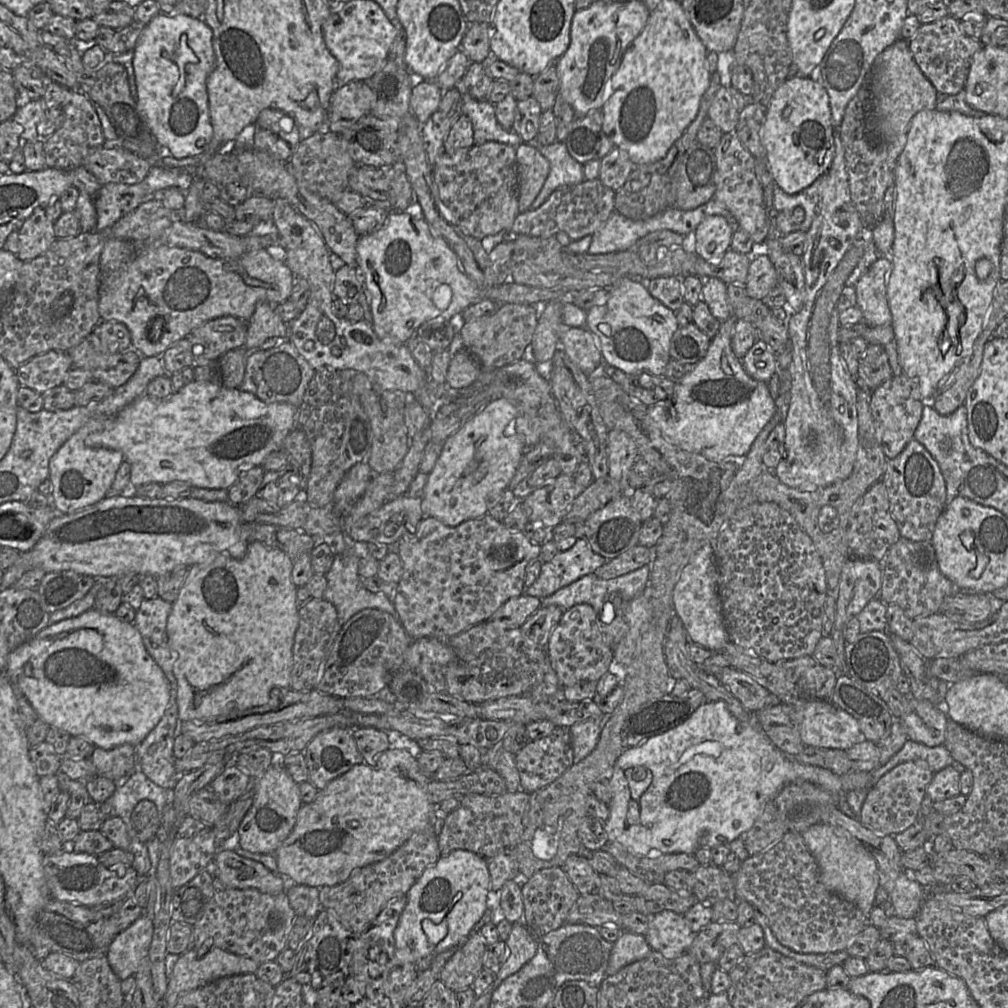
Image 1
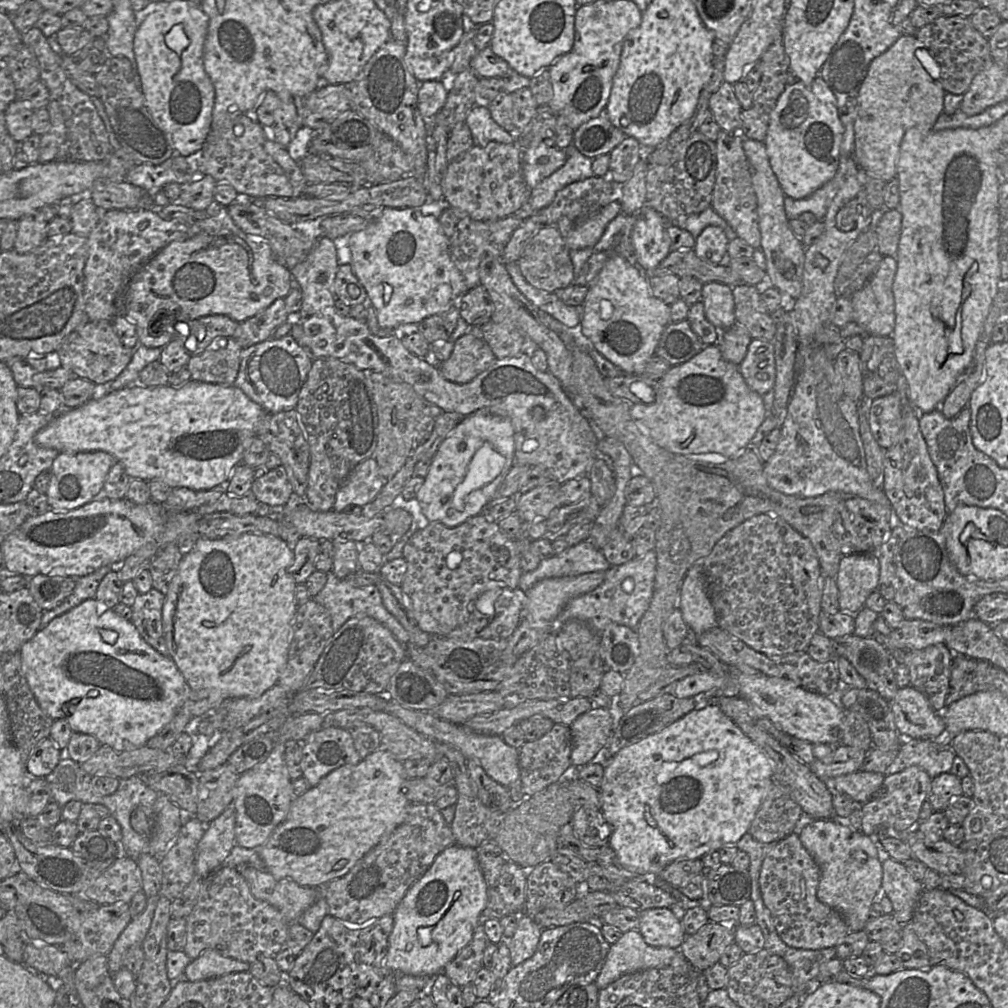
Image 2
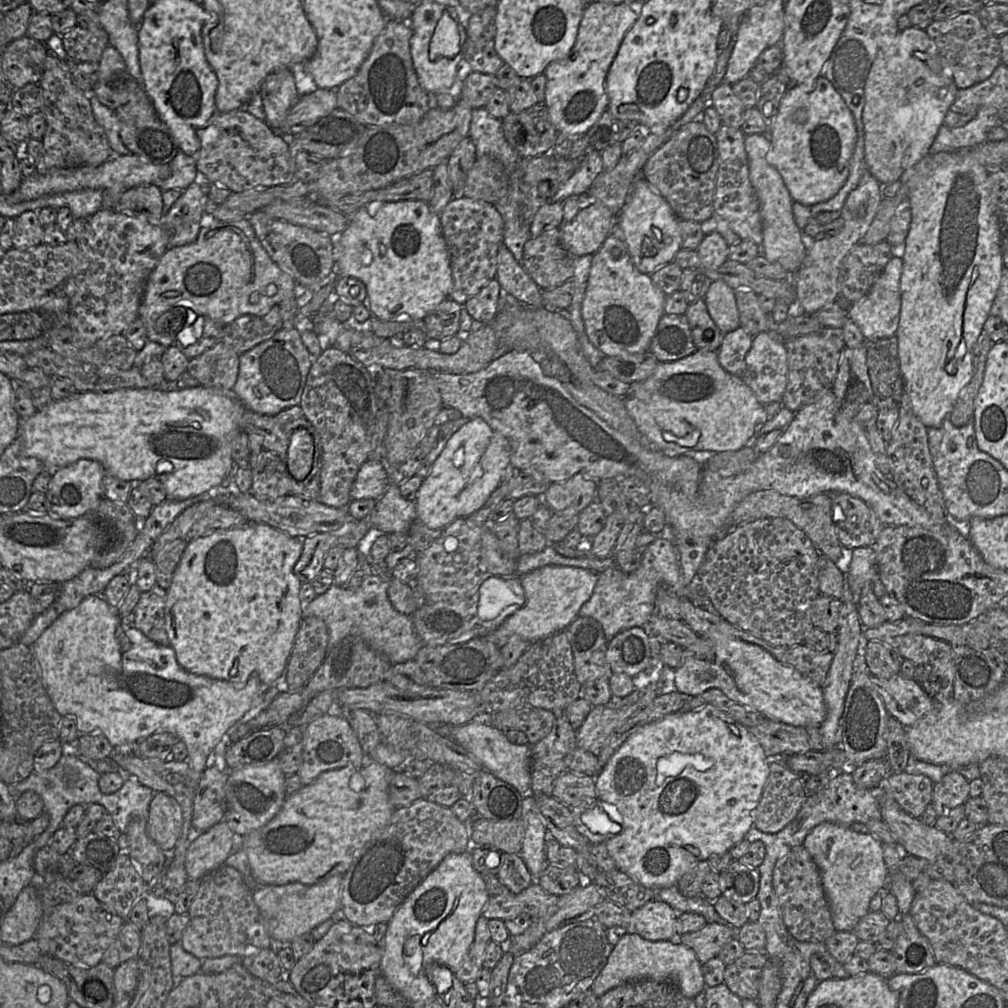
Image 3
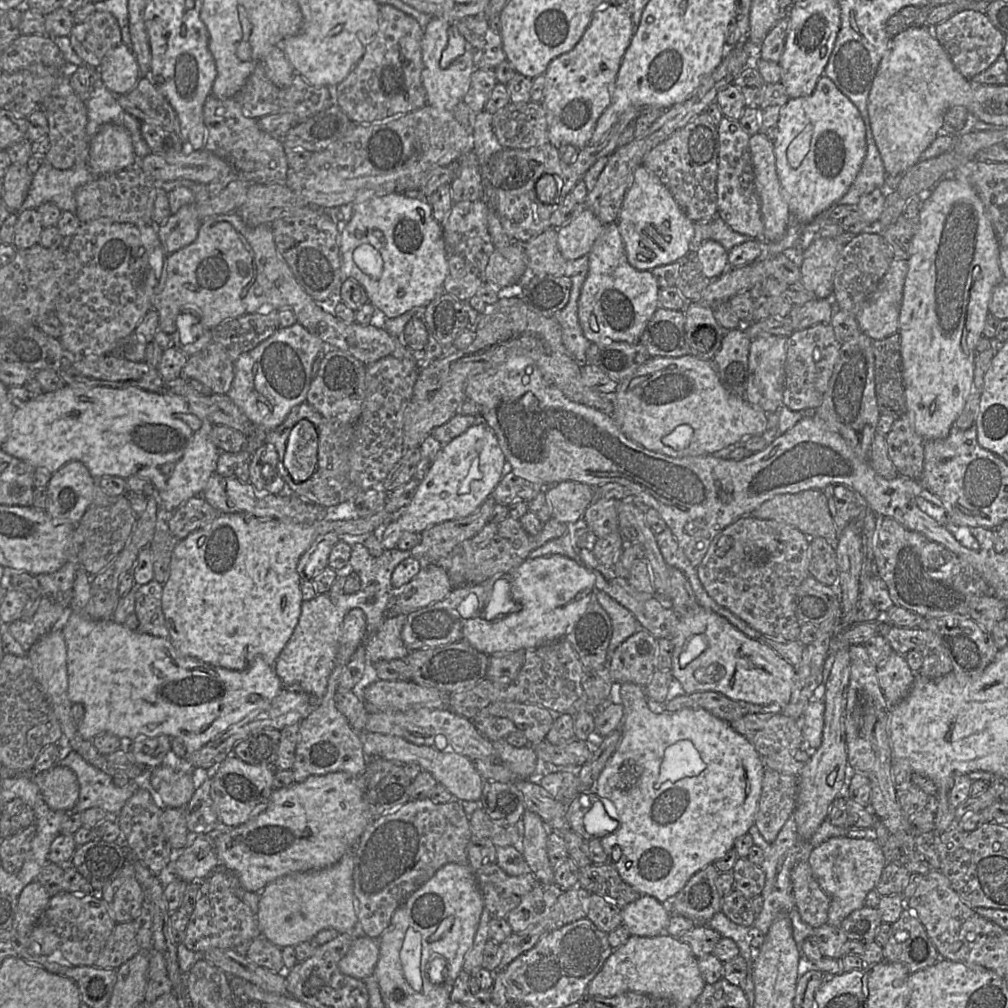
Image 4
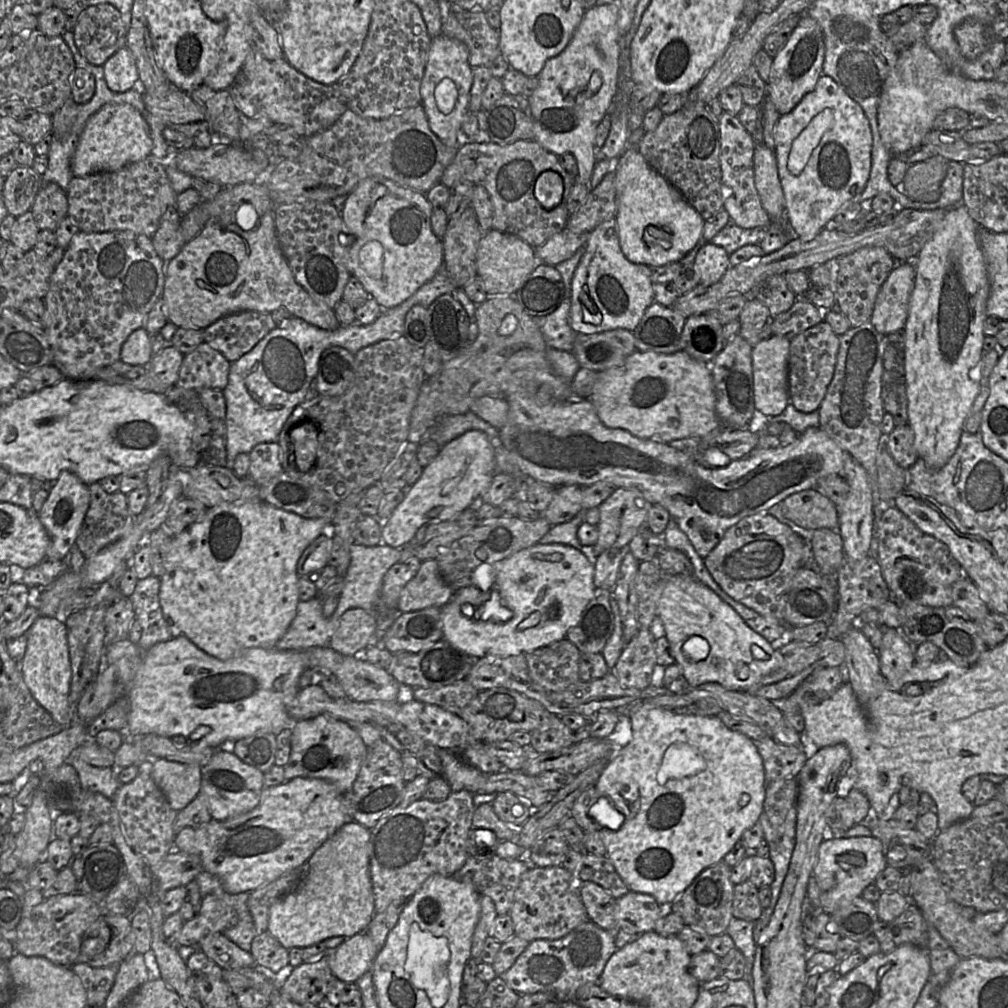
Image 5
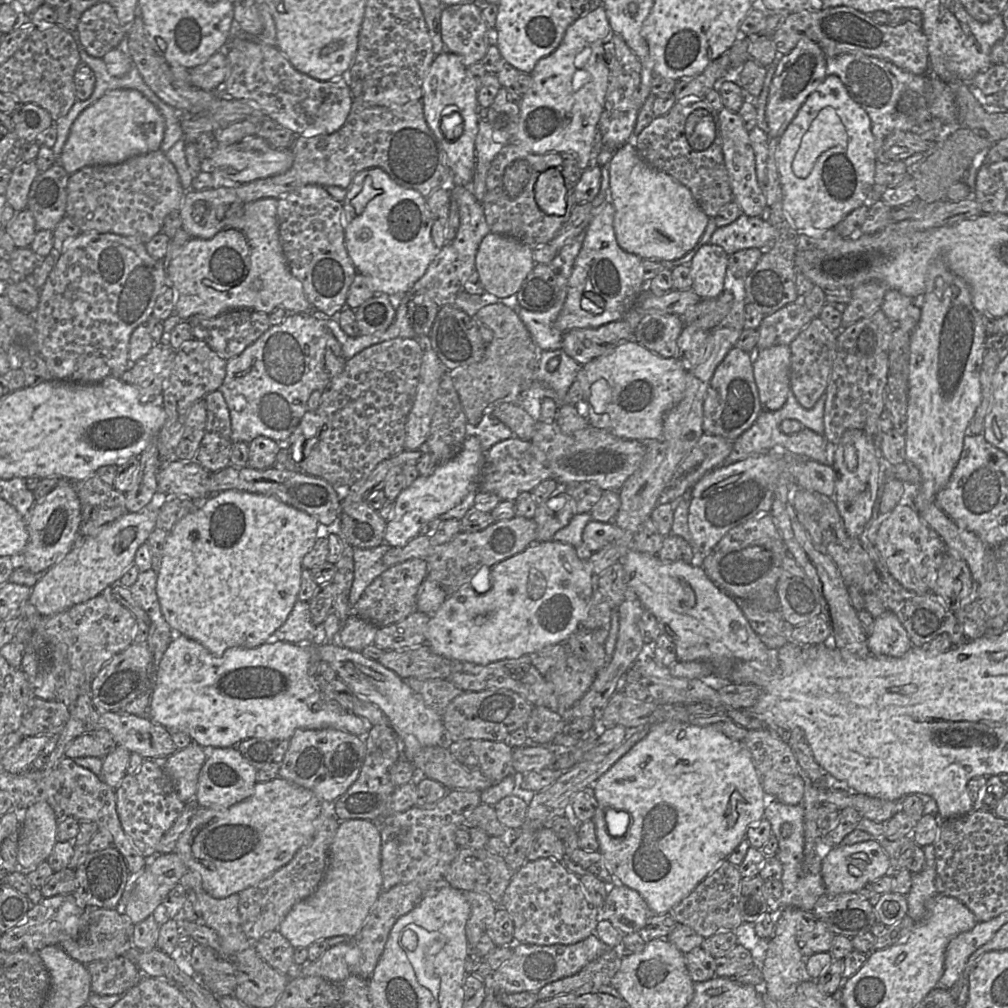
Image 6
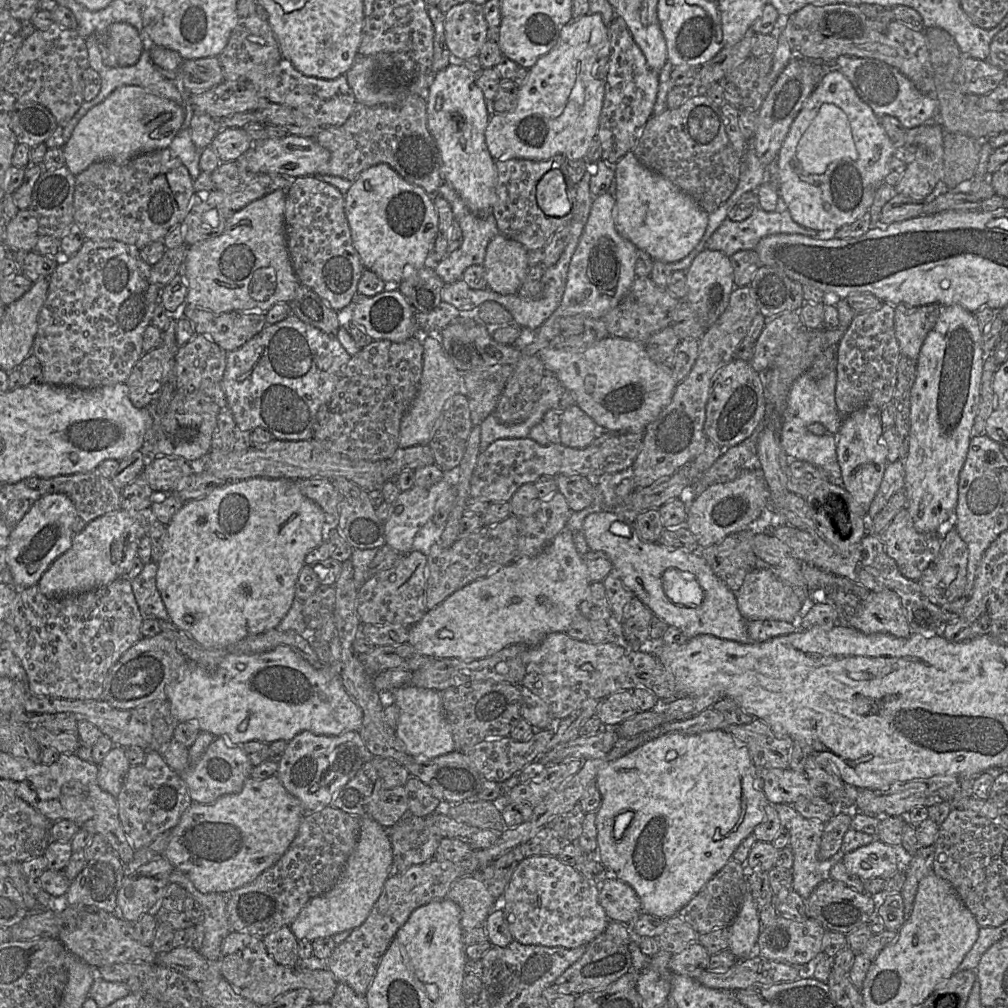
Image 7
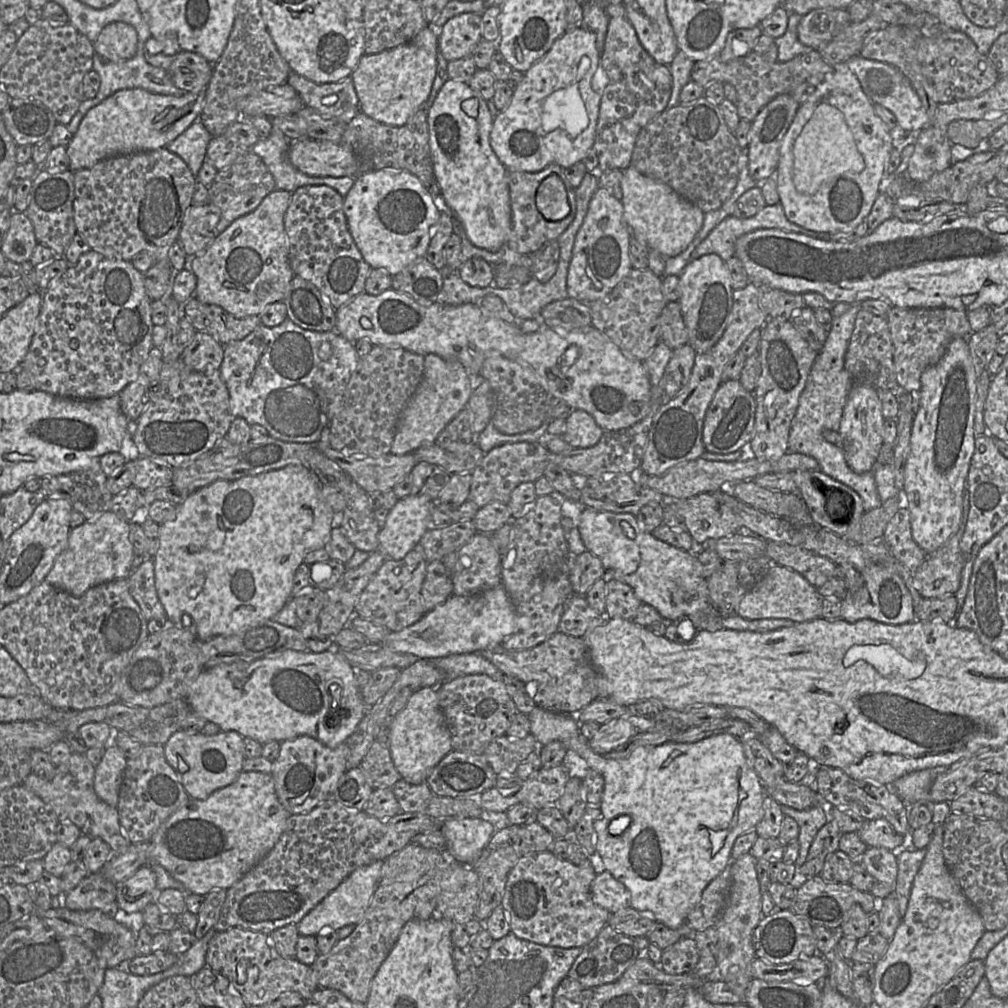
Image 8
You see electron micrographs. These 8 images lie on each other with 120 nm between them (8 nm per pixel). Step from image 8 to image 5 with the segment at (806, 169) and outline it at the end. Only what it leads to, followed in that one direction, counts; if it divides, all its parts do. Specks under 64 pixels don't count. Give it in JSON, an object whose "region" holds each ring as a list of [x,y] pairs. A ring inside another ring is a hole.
{"region":[[[826,108],[814,116],[807,127],[793,141],[788,158],[788,169],[793,175],[800,175],[812,151],[819,144],[823,134],[832,127],[833,122],[833,112]]]}

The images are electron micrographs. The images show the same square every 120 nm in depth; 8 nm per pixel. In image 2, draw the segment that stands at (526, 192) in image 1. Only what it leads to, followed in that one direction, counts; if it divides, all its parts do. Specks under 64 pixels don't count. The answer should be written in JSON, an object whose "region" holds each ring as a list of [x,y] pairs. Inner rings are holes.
{"region":[[[544,145],[522,149],[521,166],[524,181],[529,190],[564,165],[567,156],[563,149]]]}

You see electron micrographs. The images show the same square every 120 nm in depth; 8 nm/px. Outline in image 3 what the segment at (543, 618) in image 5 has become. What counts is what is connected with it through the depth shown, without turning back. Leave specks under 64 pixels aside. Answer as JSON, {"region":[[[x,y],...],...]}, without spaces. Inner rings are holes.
{"region":[[[556,565],[544,566],[519,576],[525,592],[525,603],[497,629],[484,637],[502,647],[512,636],[521,636],[529,642],[535,642],[566,630],[578,617],[582,605],[591,598],[597,580],[598,574],[590,570]]]}

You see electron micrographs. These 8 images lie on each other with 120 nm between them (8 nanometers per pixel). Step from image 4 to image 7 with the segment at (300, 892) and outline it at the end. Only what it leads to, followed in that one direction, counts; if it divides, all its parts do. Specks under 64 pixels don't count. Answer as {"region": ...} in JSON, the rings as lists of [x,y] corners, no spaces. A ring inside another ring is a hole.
{"region":[[[361,816],[356,846],[348,857],[340,878],[329,891],[311,899],[303,907],[289,925],[294,936],[299,941],[313,942],[343,931],[352,931],[362,925],[378,900],[385,881],[393,874],[392,866],[393,851],[387,830],[373,818]]]}

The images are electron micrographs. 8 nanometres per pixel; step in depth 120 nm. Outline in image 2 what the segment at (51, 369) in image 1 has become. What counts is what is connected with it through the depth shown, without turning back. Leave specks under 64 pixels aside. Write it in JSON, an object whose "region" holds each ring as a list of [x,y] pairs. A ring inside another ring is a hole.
{"region":[[[57,354],[46,356],[14,357],[7,363],[13,377],[22,387],[35,387],[42,385],[42,375],[51,368],[61,364]]]}

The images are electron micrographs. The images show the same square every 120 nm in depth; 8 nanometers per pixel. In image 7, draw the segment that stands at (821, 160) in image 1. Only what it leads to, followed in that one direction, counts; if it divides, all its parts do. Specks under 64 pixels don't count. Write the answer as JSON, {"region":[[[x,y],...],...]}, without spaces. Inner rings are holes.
{"region":[[[836,69],[821,78],[792,122],[776,158],[777,189],[797,224],[819,232],[835,232],[869,211],[875,191],[888,173],[888,164],[899,150],[890,140],[871,107],[860,99],[851,82]],[[824,103],[833,103],[847,116],[858,157],[832,162],[822,174],[806,173],[797,159],[797,144]]]}

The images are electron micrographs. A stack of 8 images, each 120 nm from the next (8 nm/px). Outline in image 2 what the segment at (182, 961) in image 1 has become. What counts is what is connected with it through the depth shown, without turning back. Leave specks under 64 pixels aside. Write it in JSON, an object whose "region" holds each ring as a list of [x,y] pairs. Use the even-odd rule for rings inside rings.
{"region":[[[210,950],[191,960],[184,971],[184,979],[195,982],[208,980],[223,975],[247,972],[250,964],[230,957],[224,957],[216,951]]]}

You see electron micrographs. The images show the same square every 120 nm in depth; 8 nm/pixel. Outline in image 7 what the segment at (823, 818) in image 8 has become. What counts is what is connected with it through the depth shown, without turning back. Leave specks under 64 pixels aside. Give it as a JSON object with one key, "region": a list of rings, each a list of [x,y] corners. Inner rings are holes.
{"region":[[[773,804],[778,813],[781,825],[789,832],[789,844],[792,849],[794,861],[791,868],[793,874],[792,889],[806,900],[813,890],[822,882],[823,864],[819,859],[819,850],[825,823],[815,818],[805,818],[798,813],[792,805]]]}

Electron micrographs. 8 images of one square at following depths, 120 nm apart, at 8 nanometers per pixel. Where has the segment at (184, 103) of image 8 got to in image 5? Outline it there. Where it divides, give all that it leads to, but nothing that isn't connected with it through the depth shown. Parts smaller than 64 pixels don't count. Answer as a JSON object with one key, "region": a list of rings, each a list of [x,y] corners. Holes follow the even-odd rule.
{"region":[[[105,104],[88,118],[71,160],[71,171],[75,177],[117,171],[145,159],[152,146],[149,126],[136,108],[129,104]]]}

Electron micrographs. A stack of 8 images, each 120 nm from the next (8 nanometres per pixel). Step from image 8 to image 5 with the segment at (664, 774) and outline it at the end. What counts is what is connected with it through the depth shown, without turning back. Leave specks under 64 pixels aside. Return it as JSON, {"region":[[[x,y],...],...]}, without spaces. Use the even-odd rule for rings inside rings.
{"region":[[[642,702],[629,705],[623,709],[623,712],[628,714],[630,718],[632,739],[619,751],[612,750],[612,744],[610,744],[610,753],[603,759],[606,764],[594,787],[624,815],[624,823],[620,829],[615,831],[600,826],[598,832],[606,849],[606,857],[629,890],[652,895],[658,904],[669,907],[703,870],[722,861],[724,856],[741,839],[743,832],[759,820],[765,800],[763,762],[754,741],[740,732],[727,728],[717,716],[677,714],[667,709],[645,708]]]}

